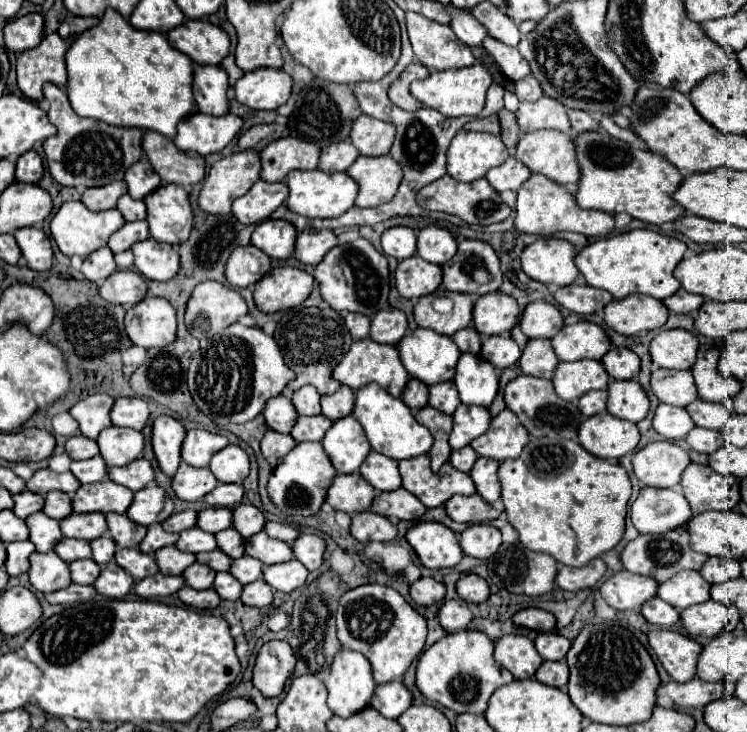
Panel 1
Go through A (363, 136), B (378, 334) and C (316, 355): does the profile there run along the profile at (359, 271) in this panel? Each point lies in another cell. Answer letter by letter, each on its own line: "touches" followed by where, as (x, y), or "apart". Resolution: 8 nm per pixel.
A: apart
B: touches (380, 310)
C: touches (331, 308)

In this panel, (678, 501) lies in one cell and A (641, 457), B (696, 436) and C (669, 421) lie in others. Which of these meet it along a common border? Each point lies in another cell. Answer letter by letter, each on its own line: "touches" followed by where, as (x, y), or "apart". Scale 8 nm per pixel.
A: touches (660, 487)
B: apart
C: apart

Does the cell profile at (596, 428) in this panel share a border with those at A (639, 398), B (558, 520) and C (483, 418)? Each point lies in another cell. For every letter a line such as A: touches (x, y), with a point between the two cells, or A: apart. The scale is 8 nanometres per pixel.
A: touches (620, 417)
B: touches (591, 452)
C: apart

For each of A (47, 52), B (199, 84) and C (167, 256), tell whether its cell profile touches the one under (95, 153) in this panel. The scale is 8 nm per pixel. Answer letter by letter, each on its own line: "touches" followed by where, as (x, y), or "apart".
A: touches (50, 82)
B: apart
C: apart

